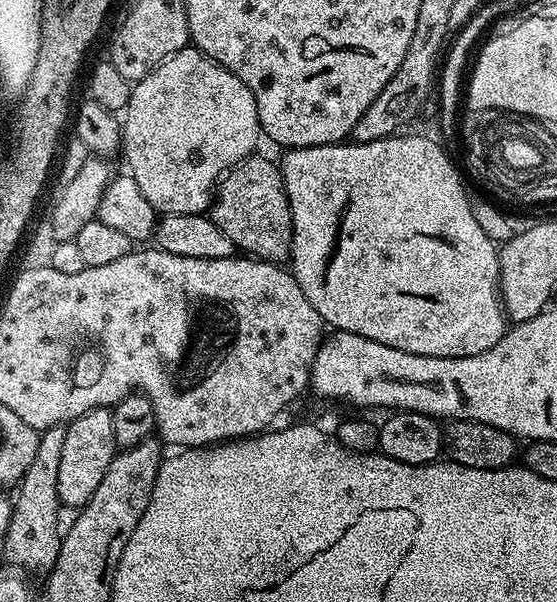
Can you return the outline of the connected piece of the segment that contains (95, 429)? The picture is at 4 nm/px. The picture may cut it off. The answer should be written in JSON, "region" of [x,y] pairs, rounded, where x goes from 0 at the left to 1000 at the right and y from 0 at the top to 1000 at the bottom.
{"region":[[[163,681],[118,703],[115,744],[110,756],[108,784],[102,796],[102,817],[115,842],[145,844],[174,817],[174,804],[189,792],[196,771],[206,762],[210,736],[203,718],[199,681]]]}

